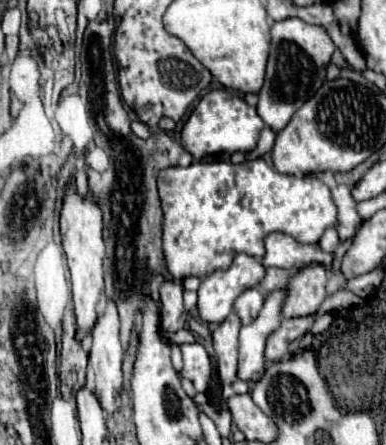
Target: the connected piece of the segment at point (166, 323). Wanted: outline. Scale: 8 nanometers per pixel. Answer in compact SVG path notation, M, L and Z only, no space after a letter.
M166 280L160 286L160 302L162 302L162 330L178 332L185 328L186 321L190 318L184 308L182 300L184 288L176 280Z

